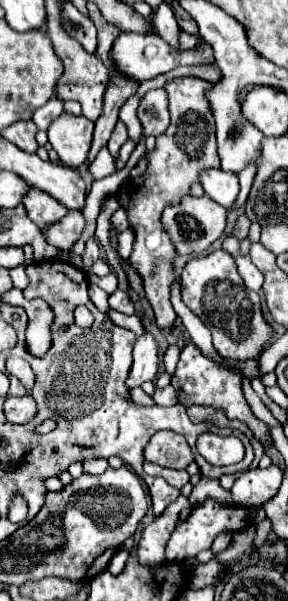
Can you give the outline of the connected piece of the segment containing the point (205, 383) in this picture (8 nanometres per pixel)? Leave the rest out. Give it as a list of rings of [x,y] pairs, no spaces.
[[[190,343],[180,353],[180,361],[178,361],[176,371],[172,375],[172,387],[176,389],[178,401],[184,407],[200,405],[200,407],[212,407],[216,411],[222,411],[226,415],[226,419],[230,419],[230,421],[246,423],[248,429],[254,433],[254,439],[258,439],[266,451],[272,449],[270,427],[252,413],[252,409],[242,393],[242,369],[236,367],[234,363],[218,365],[216,361],[206,357],[194,343]]]

